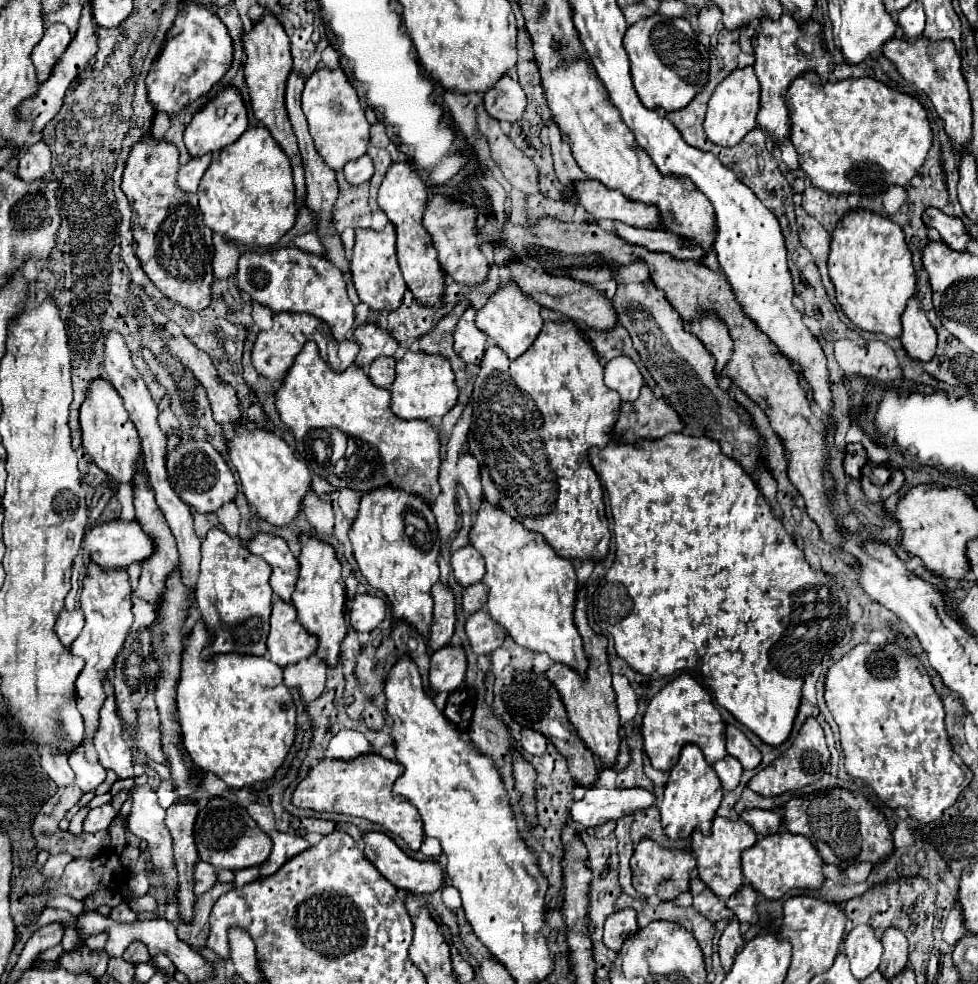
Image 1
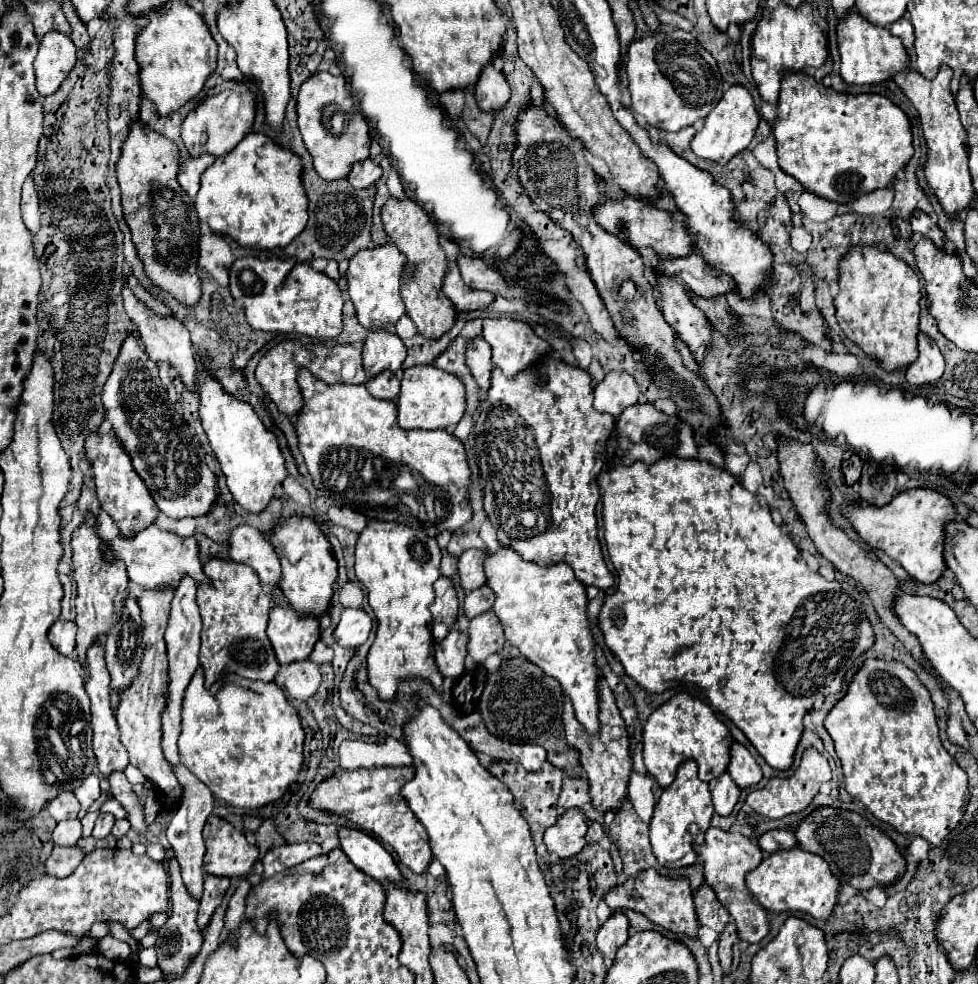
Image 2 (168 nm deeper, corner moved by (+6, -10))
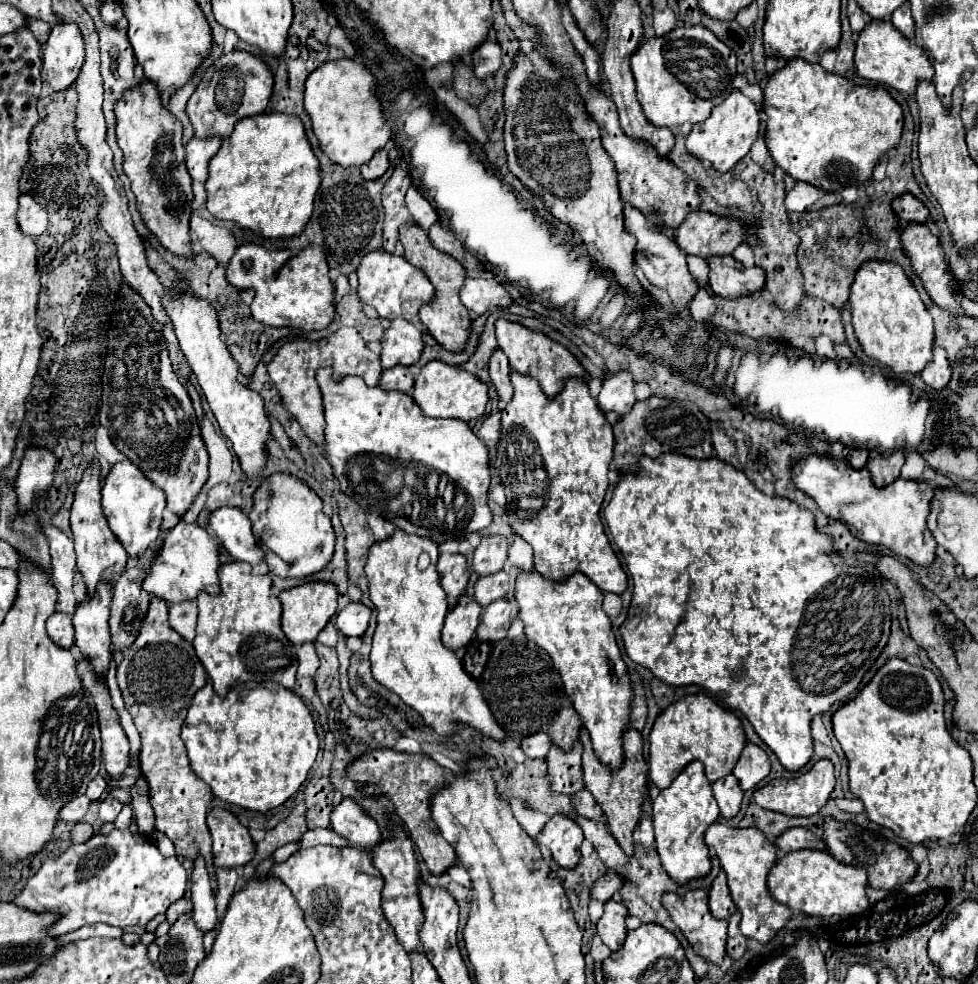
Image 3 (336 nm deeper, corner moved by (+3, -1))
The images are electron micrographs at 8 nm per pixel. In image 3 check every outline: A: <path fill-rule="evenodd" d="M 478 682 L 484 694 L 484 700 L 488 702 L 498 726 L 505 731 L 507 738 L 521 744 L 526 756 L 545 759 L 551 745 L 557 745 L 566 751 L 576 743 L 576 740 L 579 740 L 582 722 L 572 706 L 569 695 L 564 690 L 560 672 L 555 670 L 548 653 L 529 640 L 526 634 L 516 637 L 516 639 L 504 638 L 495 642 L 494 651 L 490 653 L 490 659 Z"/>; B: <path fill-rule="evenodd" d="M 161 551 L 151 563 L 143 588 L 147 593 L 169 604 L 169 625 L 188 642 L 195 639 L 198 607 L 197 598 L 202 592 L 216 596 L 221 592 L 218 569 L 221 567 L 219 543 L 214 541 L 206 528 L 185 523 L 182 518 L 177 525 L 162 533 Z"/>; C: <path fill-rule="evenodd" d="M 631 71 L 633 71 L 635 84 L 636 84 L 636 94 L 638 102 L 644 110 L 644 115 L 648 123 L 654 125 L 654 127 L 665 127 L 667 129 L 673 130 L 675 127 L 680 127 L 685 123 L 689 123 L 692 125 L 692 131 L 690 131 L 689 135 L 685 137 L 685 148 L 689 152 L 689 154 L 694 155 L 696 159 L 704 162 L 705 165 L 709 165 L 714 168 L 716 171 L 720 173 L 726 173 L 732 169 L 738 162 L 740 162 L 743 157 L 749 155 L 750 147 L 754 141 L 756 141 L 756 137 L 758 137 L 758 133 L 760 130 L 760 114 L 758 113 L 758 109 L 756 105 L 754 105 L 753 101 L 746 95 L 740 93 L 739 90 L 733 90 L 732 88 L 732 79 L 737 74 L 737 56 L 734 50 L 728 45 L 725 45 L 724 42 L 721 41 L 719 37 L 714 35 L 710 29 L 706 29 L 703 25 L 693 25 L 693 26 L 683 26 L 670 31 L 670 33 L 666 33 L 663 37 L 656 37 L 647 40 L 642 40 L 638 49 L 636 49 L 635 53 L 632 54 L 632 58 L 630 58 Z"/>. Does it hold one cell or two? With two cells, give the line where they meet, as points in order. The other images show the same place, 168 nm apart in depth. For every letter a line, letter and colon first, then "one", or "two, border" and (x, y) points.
A: two, border (521, 743), (528, 734), (542, 731), (553, 744)
B: two, border (196, 600), (182, 600), (169, 606)
C: two, border (733, 90), (711, 110), (705, 120), (692, 125)

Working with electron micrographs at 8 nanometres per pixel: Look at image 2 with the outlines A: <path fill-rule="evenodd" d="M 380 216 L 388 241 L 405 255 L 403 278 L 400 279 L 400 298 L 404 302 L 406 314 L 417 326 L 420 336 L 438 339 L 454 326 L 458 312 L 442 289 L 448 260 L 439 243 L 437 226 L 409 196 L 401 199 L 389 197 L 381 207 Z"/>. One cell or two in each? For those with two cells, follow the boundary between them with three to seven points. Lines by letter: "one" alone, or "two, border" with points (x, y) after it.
A: one

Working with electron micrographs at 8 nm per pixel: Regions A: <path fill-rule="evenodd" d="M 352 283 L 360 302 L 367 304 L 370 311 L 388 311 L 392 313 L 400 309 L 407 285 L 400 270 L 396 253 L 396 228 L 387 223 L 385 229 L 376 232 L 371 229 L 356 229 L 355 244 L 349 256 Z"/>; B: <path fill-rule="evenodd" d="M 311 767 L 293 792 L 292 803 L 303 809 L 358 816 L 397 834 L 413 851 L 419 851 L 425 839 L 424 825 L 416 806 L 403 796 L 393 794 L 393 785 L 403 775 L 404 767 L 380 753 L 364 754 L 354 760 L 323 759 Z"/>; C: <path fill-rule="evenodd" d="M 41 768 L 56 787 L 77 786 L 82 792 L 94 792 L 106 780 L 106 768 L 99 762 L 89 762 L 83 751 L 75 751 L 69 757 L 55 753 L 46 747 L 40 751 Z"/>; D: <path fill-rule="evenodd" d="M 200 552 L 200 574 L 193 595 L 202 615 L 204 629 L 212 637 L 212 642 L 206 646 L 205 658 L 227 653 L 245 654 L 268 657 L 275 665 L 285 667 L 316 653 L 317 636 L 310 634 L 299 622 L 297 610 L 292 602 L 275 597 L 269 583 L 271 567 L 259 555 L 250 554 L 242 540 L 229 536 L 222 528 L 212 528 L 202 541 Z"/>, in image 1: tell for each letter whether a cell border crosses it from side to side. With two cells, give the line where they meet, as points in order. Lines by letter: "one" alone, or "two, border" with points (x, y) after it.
A: one
B: one
C: two, border (68, 757), (68, 766), (74, 774), (74, 784)
D: two, border (275, 597), (271, 601), (269, 631), (266, 637), (266, 656)

